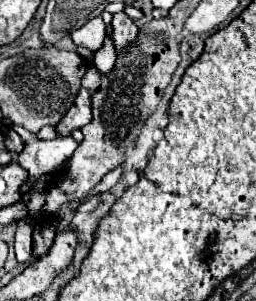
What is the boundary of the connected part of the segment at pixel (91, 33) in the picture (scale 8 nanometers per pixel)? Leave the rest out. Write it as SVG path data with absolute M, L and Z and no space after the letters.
M97 16L93 20L89 20L85 26L81 26L79 30L73 30L71 32L71 38L77 46L83 46L91 52L99 50L103 46L103 40L105 40L105 24L103 24L103 18Z

